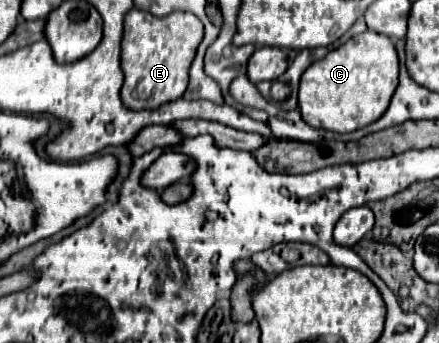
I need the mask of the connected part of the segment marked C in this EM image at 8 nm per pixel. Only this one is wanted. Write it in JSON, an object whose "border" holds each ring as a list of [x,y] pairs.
{"border":[[[365,31],[305,69],[299,83],[299,113],[315,129],[351,133],[373,123],[387,111],[387,103],[399,83],[397,77],[399,57],[391,39],[375,31]]]}

